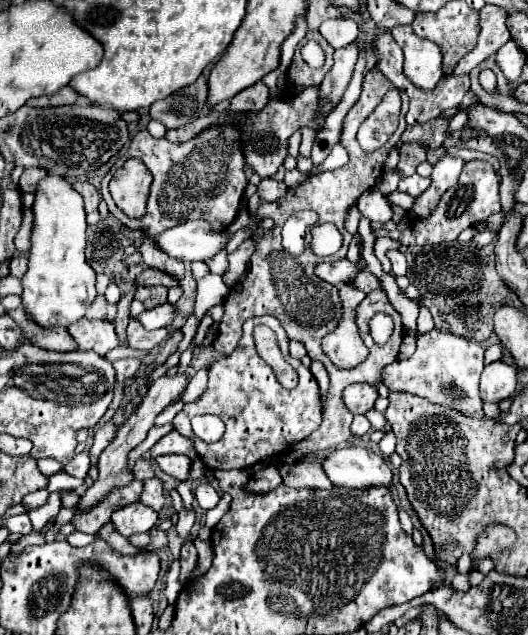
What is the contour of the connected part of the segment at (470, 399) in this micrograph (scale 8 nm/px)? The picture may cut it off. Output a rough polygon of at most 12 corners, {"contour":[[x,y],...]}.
{"contour":[[430,330],[382,370],[392,392],[484,418],[484,348]]}

